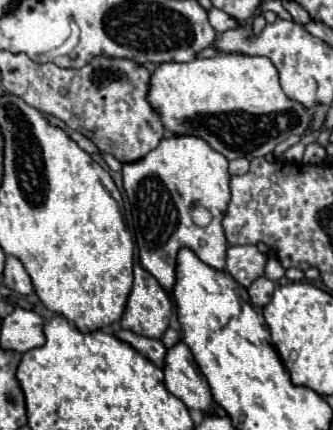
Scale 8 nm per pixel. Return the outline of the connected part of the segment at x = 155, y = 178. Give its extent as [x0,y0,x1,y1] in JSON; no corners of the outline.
[122,138,230,290]

